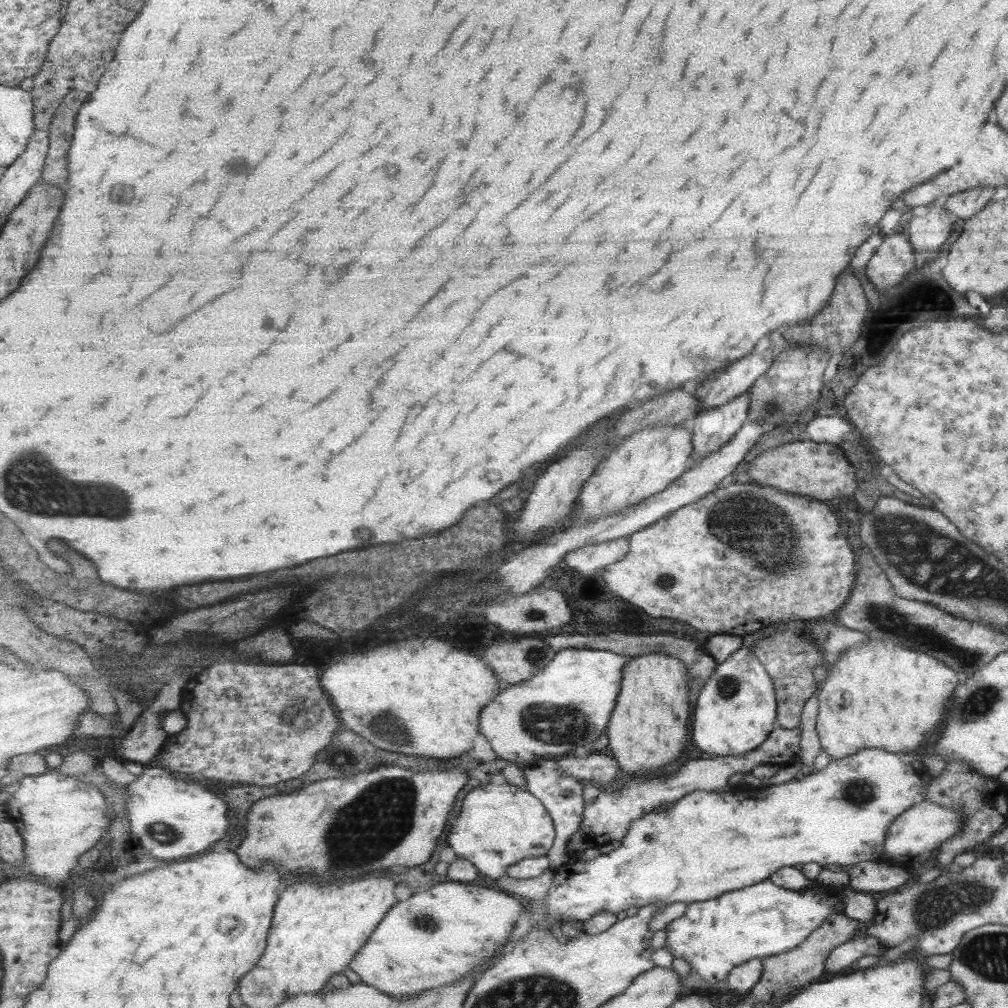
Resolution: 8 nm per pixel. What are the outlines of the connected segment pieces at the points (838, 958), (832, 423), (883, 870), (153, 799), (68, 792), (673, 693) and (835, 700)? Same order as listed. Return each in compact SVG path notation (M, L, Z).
M857 934L843 944L832 948L824 962L824 970L837 972L841 968L847 968L851 962L855 962L861 956L881 956L886 946L877 937L870 937L867 934Z
M819 416L805 425L804 433L813 442L839 444L847 440L845 436L849 434L849 424L837 416Z
M862 860L853 864L847 873L849 888L857 892L881 892L893 890L909 883L909 872L896 866L877 863L877 861Z
M144 765L137 781L127 784L127 813L131 823L128 848L135 856L150 854L159 860L177 860L183 856L205 852L231 831L229 803L224 796L206 790L163 767Z
M57 769L36 776L21 776L19 783L17 788L13 788L14 799L8 805L8 814L9 820L18 827L26 842L26 857L24 864L15 866L15 869L62 886L62 881L67 880L69 872L79 864L79 856L91 850L109 834L112 820L109 819L109 808L103 790Z
M649 652L633 658L625 665L625 684L619 693L616 708L613 709L608 736L610 750L613 757L617 759L620 770L627 772L632 778L647 778L657 776L663 768L675 764L687 744L687 722L689 722L689 681L692 677L688 673L688 666L685 662L671 658L662 652Z
M869 638L861 645L849 647L827 670L827 676L815 692L818 702L815 730L820 748L830 759L845 758L861 748L877 748L889 753L919 752L915 748L927 734L937 730L944 718L945 704L958 683L955 672L936 658L885 639Z

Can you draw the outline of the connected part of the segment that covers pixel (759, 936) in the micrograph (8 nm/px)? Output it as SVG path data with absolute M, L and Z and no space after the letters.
M766 879L708 901L689 903L683 916L665 927L665 947L674 958L687 960L701 980L708 984L719 982L745 961L786 953L795 948L830 914L841 913L842 902L836 888L818 886L821 891L815 890L811 883L805 891L797 892L775 886Z

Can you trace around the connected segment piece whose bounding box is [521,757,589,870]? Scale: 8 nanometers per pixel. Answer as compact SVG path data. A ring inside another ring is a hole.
M557 757L545 758L531 765L521 767L526 779L526 789L531 794L537 795L537 798L544 802L547 811L554 820L556 826L556 840L553 848L549 851L550 866L553 870L563 868L567 862L571 861L571 856L568 852L568 844L572 836L580 830L582 822L584 822L584 813L587 804L583 798L584 782L581 782L573 777L565 776L559 771L557 765Z

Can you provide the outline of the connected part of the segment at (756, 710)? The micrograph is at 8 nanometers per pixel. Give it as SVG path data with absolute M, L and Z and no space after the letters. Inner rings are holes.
M794 618L790 622L770 624L751 634L744 634L740 647L723 662L715 664L715 669L705 678L694 708L693 739L703 752L712 757L737 757L764 743L775 726L777 705L771 679L752 653L752 646L775 629L793 627L799 631L804 621Z

